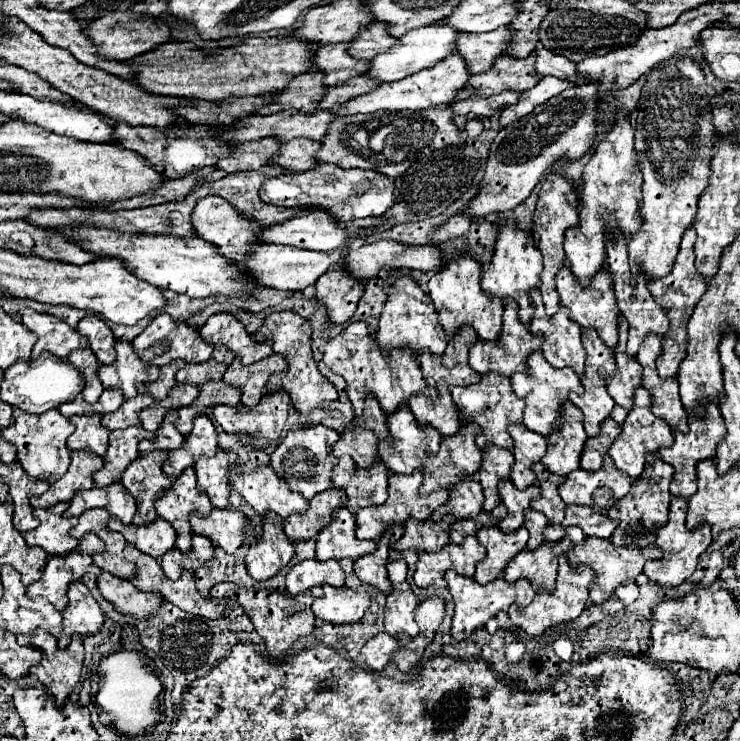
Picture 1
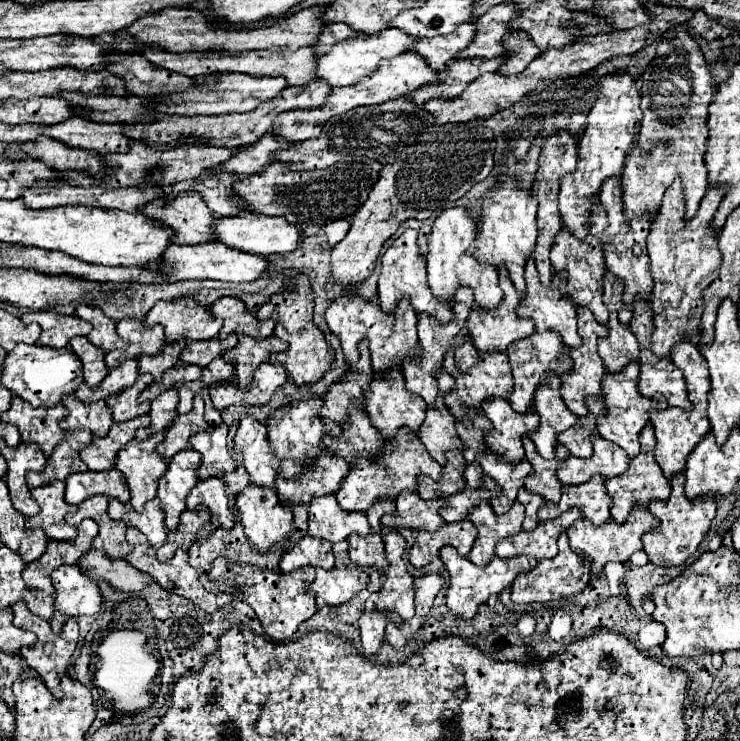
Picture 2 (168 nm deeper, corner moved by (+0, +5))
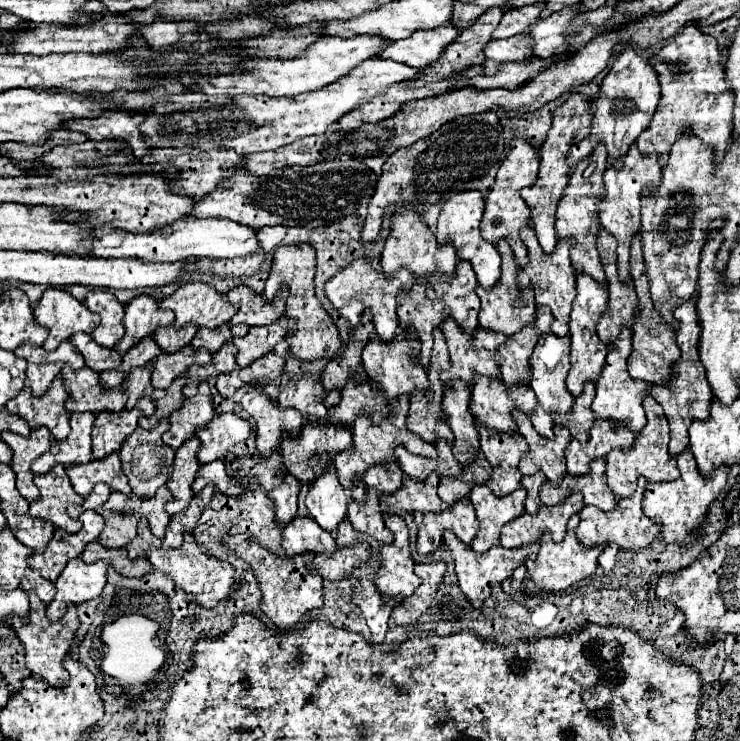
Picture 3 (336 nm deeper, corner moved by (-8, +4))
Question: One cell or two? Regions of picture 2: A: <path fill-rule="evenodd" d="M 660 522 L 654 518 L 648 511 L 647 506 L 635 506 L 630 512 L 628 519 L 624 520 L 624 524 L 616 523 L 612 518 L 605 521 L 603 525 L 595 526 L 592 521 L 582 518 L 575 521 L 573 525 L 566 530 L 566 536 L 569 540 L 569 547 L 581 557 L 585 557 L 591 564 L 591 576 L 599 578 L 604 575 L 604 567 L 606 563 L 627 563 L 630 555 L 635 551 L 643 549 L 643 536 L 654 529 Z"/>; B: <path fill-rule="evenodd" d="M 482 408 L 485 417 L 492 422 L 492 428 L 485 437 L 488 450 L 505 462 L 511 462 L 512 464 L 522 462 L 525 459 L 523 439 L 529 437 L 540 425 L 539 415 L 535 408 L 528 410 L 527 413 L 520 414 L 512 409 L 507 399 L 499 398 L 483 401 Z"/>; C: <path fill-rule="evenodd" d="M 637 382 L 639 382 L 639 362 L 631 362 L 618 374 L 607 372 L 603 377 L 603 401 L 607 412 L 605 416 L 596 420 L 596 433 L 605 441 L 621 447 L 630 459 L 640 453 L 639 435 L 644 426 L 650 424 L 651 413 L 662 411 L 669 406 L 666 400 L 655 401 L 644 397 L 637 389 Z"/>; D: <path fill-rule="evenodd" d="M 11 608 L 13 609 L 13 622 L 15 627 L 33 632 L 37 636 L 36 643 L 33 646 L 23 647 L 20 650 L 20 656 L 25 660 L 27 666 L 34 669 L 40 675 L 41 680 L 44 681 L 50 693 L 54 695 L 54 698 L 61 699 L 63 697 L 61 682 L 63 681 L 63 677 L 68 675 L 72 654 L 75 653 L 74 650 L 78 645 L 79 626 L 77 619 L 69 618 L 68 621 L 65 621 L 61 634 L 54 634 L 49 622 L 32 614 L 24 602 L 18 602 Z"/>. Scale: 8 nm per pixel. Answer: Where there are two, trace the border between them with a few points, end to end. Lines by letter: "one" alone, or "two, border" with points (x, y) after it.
A: one
B: one
C: one
D: one

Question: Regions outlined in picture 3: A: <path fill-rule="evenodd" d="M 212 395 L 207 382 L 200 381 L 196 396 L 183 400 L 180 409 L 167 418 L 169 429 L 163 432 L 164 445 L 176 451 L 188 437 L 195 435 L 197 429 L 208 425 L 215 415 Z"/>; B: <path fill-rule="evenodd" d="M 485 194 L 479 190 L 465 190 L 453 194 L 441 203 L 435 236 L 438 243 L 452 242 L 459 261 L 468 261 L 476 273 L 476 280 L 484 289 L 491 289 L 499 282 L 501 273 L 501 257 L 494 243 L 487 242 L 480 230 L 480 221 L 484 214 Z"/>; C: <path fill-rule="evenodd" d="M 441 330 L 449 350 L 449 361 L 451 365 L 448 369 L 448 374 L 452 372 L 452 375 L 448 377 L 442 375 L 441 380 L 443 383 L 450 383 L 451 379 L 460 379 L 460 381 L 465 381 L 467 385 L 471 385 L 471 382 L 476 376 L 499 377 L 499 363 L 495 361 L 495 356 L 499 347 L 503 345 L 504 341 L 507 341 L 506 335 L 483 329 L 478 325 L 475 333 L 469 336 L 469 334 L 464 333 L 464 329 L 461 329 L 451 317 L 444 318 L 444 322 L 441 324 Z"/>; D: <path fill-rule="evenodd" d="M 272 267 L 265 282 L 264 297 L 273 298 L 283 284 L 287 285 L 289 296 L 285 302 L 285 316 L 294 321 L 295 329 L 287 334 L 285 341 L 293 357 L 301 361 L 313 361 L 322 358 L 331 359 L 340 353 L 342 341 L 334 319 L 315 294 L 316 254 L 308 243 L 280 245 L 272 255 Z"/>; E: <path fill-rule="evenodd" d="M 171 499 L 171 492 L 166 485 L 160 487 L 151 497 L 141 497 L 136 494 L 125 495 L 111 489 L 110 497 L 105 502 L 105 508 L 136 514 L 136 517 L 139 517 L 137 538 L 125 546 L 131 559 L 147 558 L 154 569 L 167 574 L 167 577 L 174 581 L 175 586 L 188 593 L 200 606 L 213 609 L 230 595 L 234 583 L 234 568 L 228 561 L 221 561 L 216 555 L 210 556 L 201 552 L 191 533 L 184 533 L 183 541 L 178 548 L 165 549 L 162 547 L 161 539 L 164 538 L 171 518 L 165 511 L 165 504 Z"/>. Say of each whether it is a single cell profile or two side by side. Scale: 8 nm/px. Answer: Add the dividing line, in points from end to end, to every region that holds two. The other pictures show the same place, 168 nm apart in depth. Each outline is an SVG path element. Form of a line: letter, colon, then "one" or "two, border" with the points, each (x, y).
A: one
B: one
C: one
D: one
E: two, border (139, 517), (143, 517), (148, 522), (149, 529), (160, 539)

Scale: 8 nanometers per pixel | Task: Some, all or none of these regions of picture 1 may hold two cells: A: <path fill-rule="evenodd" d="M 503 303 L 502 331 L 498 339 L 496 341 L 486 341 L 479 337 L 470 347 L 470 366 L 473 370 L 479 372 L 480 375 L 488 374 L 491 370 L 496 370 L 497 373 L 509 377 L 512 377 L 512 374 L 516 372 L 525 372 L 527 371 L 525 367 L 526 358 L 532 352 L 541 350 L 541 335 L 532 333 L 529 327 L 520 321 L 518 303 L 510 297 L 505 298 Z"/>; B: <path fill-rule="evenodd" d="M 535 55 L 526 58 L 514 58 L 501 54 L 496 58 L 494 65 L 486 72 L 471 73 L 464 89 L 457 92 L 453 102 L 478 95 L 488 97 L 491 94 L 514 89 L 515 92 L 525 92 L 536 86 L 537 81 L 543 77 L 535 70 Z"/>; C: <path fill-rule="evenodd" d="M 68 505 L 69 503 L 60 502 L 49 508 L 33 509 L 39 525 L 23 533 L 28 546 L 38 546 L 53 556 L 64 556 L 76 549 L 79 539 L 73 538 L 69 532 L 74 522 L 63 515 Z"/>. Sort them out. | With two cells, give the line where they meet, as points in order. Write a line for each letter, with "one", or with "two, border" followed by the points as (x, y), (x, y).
A: one
B: one
C: one

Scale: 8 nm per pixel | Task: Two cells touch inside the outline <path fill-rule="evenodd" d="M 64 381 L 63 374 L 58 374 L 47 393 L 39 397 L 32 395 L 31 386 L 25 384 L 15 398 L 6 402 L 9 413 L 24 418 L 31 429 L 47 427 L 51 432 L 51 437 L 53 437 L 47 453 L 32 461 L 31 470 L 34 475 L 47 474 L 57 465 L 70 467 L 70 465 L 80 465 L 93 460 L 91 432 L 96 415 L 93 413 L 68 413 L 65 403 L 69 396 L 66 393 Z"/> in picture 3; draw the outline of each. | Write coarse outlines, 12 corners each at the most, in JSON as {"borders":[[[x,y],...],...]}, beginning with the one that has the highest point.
{"borders":[[[63,374],[42,396],[25,384],[6,402],[31,429],[47,427],[64,440],[71,432]],[[70,413],[71,432],[32,461],[34,475],[92,461],[96,415]]]}

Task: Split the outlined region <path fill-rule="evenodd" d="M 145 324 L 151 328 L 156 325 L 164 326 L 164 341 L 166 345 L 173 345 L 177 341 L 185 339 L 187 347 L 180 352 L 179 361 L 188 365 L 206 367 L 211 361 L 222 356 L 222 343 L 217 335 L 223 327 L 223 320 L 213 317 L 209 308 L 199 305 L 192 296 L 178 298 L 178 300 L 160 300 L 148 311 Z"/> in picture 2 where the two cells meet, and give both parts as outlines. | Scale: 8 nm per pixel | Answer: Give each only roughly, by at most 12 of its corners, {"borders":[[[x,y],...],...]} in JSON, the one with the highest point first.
{"borders":[[[192,296],[157,301],[144,322],[166,345],[217,338],[223,320]],[[219,338],[187,342],[179,361],[204,368],[222,356]]]}

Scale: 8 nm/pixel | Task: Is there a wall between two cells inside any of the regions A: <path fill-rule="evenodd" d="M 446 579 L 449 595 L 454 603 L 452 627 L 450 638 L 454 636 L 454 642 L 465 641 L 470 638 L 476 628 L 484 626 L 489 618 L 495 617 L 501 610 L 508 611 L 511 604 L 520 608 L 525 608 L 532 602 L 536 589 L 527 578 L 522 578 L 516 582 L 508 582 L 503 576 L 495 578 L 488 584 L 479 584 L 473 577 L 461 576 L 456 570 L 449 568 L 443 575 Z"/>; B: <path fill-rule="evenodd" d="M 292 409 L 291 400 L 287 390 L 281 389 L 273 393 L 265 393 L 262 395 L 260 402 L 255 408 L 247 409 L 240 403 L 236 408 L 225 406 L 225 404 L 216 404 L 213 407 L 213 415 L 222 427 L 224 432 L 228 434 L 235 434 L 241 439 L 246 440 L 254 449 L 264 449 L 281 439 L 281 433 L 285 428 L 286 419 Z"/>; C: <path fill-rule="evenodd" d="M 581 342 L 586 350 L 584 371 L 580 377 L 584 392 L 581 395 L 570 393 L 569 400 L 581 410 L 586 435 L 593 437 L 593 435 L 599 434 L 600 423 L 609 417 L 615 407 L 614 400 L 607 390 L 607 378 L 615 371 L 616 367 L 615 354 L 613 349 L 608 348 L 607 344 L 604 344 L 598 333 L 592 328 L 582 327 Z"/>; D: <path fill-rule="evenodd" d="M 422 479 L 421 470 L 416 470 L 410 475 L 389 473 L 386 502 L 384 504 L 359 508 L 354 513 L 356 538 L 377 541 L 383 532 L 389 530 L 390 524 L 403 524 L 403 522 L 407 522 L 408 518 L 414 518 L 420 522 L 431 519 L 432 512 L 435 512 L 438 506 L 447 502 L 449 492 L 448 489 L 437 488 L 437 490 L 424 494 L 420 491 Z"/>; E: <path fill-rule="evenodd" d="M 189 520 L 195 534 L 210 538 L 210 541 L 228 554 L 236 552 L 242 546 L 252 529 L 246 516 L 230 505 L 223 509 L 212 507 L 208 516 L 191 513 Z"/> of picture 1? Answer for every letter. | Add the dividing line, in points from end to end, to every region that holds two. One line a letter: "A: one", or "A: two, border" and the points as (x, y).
A: one
B: one
C: one
D: one
E: one

